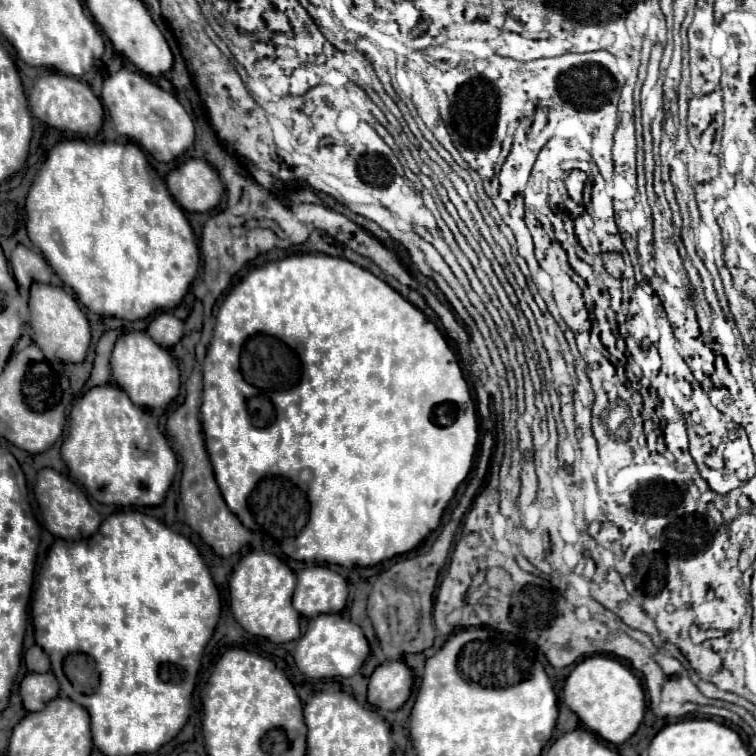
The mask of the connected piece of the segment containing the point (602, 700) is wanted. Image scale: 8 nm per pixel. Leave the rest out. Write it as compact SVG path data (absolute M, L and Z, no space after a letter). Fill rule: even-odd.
M596 654L576 664L564 684L564 704L578 714L582 724L612 744L626 742L640 726L646 710L644 690L634 672L622 662Z

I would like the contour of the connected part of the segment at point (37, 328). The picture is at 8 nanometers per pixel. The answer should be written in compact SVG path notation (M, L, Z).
M32 284L30 288L30 328L34 342L40 346L46 360L79 363L86 358L90 346L90 324L74 296L52 284Z

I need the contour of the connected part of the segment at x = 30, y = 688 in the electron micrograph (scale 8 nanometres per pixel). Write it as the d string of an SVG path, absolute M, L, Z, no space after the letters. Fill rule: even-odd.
M52 672L26 674L20 682L20 696L28 712L40 712L50 700L58 696L58 680Z

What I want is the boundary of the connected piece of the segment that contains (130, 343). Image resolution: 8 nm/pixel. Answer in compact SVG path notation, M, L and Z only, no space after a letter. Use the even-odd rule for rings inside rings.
M128 332L116 340L112 352L112 378L136 406L150 410L168 406L180 392L180 370L176 362L170 352L154 344L146 332Z

